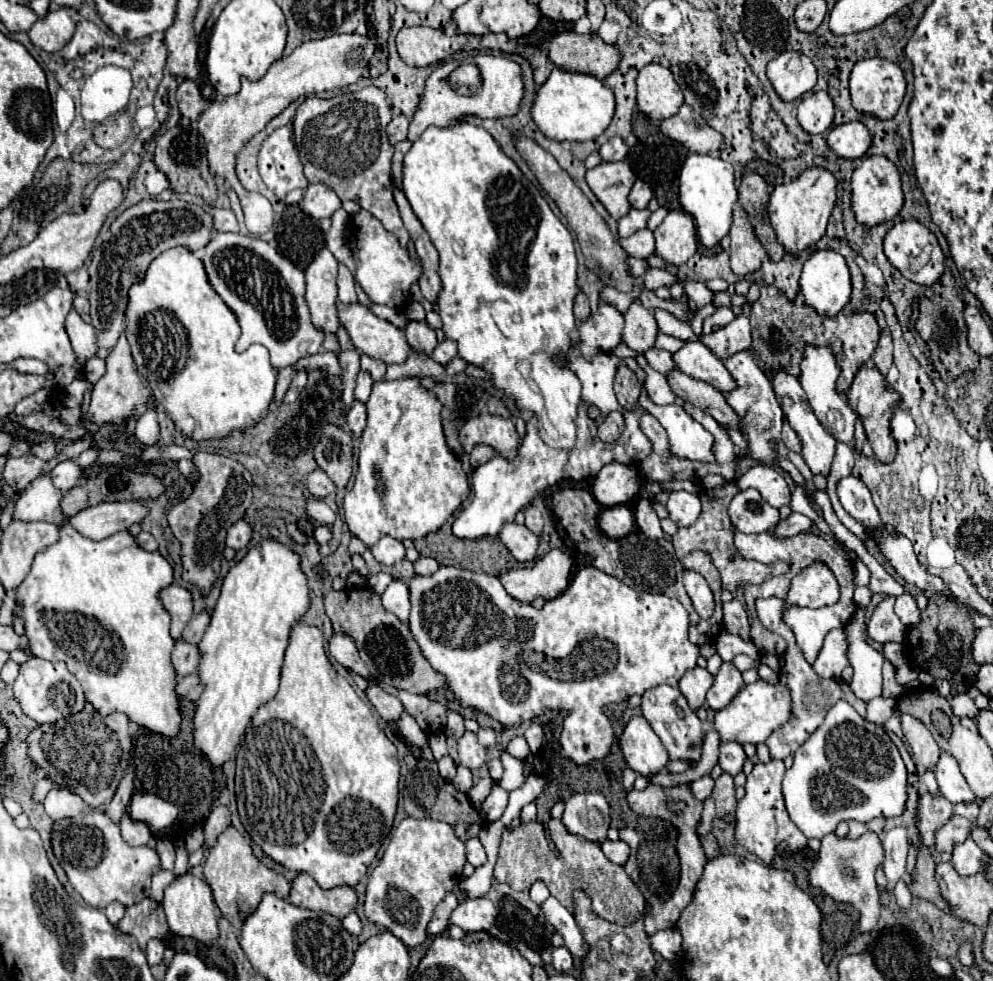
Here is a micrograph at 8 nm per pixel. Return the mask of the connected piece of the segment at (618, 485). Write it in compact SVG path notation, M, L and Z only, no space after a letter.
M608 463L600 469L592 484L592 494L604 507L624 505L638 497L642 479L630 465Z

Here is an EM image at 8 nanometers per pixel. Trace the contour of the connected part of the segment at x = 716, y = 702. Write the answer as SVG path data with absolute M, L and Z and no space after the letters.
M724 661L718 675L714 677L714 685L710 687L710 691L706 695L708 707L714 711L724 709L742 687L744 687L742 673L732 663Z

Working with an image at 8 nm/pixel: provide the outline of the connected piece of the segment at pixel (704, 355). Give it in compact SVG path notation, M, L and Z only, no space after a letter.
M686 341L676 353L672 353L676 369L692 379L704 381L718 391L730 391L736 387L732 375L726 371L724 363L706 349L700 341Z

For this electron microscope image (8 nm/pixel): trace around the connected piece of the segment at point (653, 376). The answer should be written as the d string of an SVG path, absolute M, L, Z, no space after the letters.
M638 357L638 359L642 361L640 367L646 371L646 383L644 383L644 387L646 387L648 395L650 395L650 399L652 399L654 403L658 403L658 405L674 403L674 393L672 393L672 389L670 389L670 385L668 385L666 377L664 377L662 373L654 371L650 365L646 365L644 357Z

